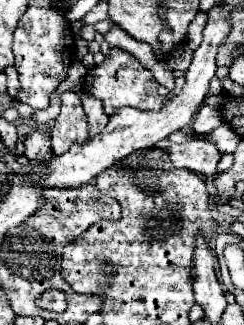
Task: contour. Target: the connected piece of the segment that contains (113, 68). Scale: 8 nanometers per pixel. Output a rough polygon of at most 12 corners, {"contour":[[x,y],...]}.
{"contour":[[121,48],[85,76],[109,116],[159,110],[151,70]]}

